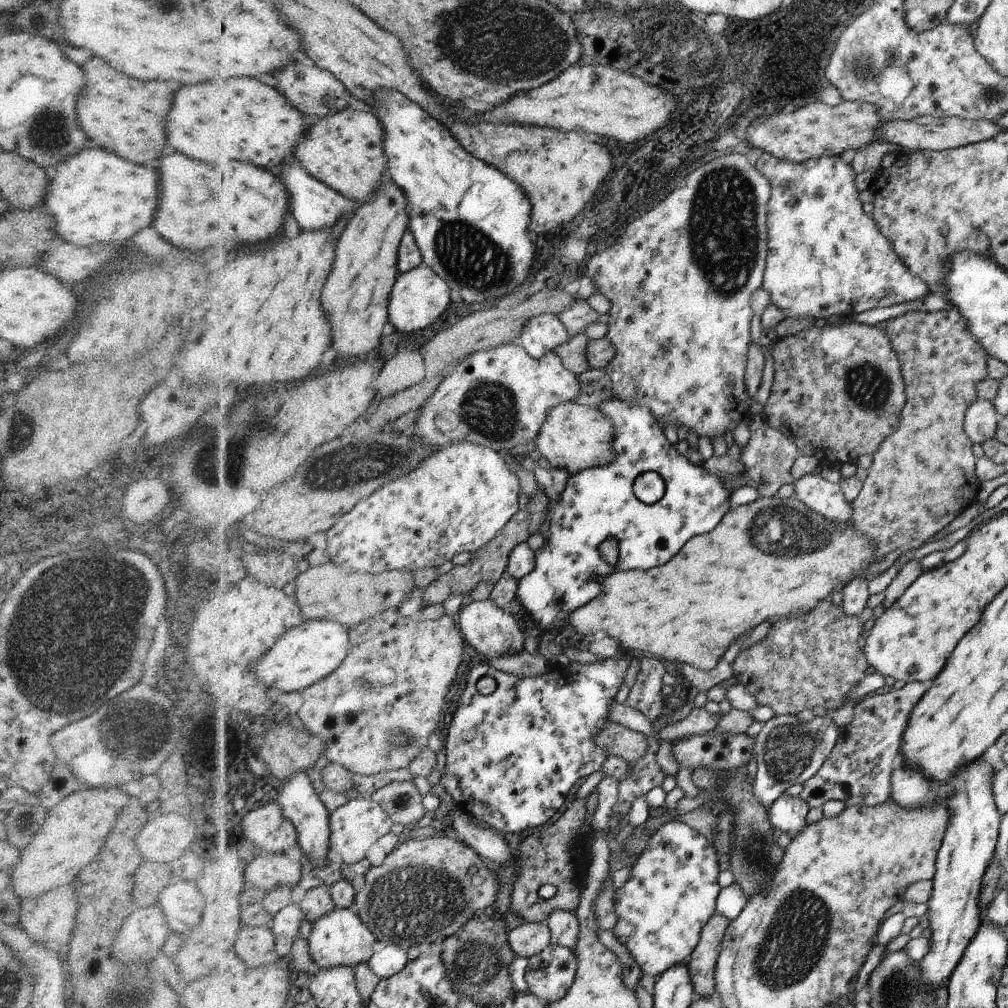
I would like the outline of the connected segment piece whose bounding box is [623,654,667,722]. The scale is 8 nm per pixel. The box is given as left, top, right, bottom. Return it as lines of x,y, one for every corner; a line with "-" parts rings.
643,654
639,662
639,671
636,680
623,704
628,708
633,708
638,712
641,712
652,722
663,712
664,697
661,695
660,690
663,685
663,676
667,671
658,657

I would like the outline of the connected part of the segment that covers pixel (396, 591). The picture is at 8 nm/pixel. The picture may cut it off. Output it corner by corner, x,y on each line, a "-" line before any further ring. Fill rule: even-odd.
332,560
325,565
309,568
299,576
296,584
296,598
306,620
336,619
349,628
379,617
389,610
398,610
404,604
406,596
410,597
417,590
416,576
407,570
393,570
381,575
352,573

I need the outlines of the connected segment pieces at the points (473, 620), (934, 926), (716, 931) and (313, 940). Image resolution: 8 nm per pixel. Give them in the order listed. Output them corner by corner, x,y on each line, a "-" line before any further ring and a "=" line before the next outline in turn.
467,600
463,611
458,616
458,624
460,624
468,644
487,659
519,655
525,648
524,636
516,624
514,616
506,614
502,608
490,600
472,603
=
970,762
962,766
954,779
961,789
956,789
946,799
950,820
944,834
942,845
938,850
935,863
933,888
928,900
927,917
930,921
930,950
918,963
920,978
928,984
928,990
934,990
942,983
947,984
952,972
964,957
967,947
975,938
982,919
980,918
979,897
982,893
983,878
999,843
999,827
1002,825
1002,814
994,806
992,798
992,776
994,768
982,762
=
718,912
712,914
704,926
695,953
686,961
688,970
692,974
692,986
695,987
696,997
708,998
715,993
716,962
724,934
729,926
730,920
726,916
720,916
=
339,908
334,912
326,914
324,918
313,923
312,932
309,937
310,948
315,962
320,968
334,968
334,966
352,966
352,968
370,962
375,950
376,934
371,927
359,916
355,908

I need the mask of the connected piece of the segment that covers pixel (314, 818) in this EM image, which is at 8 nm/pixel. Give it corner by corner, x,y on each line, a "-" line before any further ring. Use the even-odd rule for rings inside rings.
298,773
290,781
284,782
285,786
280,788
278,801
284,807
284,814
298,829
299,844
301,850
316,863
320,868
326,868
329,863
328,854
333,849
331,814
328,806
320,801
320,794
314,788
314,782
310,780
307,773

